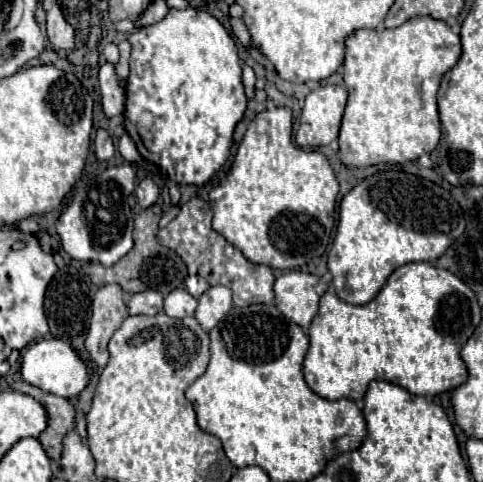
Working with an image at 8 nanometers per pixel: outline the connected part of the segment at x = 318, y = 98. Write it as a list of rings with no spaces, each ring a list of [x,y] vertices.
[[[327,84],[313,90],[305,98],[295,142],[303,148],[319,148],[337,140],[347,96],[345,86]]]

